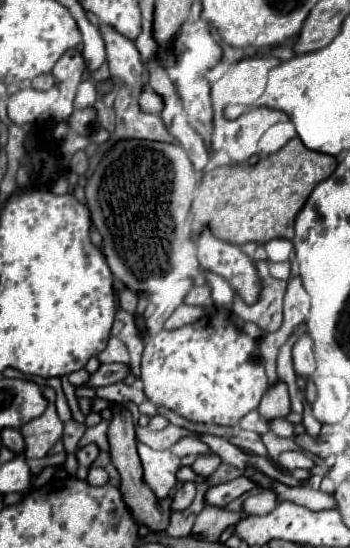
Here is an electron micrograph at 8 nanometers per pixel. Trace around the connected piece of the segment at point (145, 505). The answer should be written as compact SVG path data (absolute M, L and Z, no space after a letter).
M114 407L114 417L110 421L110 429L108 429L108 441L110 441L110 457L114 467L120 471L122 481L120 481L120 491L124 495L124 501L132 513L132 517L150 527L152 531L162 531L168 527L170 521L170 501L158 501L158 497L152 493L152 489L144 483L142 479L142 463L140 457L136 453L136 437L134 437L134 421L130 419L130 413L122 407L122 411L118 411L120 407Z

